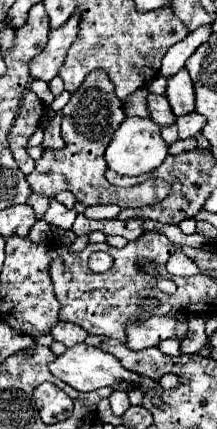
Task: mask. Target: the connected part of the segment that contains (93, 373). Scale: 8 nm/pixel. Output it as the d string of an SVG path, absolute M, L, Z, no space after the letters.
M87 344L71 346L63 356L59 356L53 364L49 364L49 370L57 378L61 378L69 386L73 386L75 390L83 390L83 392L91 392L91 390L109 386L113 390L123 390L123 392L139 388L143 394L147 394L147 392L151 392L157 386L155 380L151 380L147 376L139 376L137 372L129 372L127 368L121 368L119 360L113 354L103 352L99 348L93 348L93 346L87 346Z

